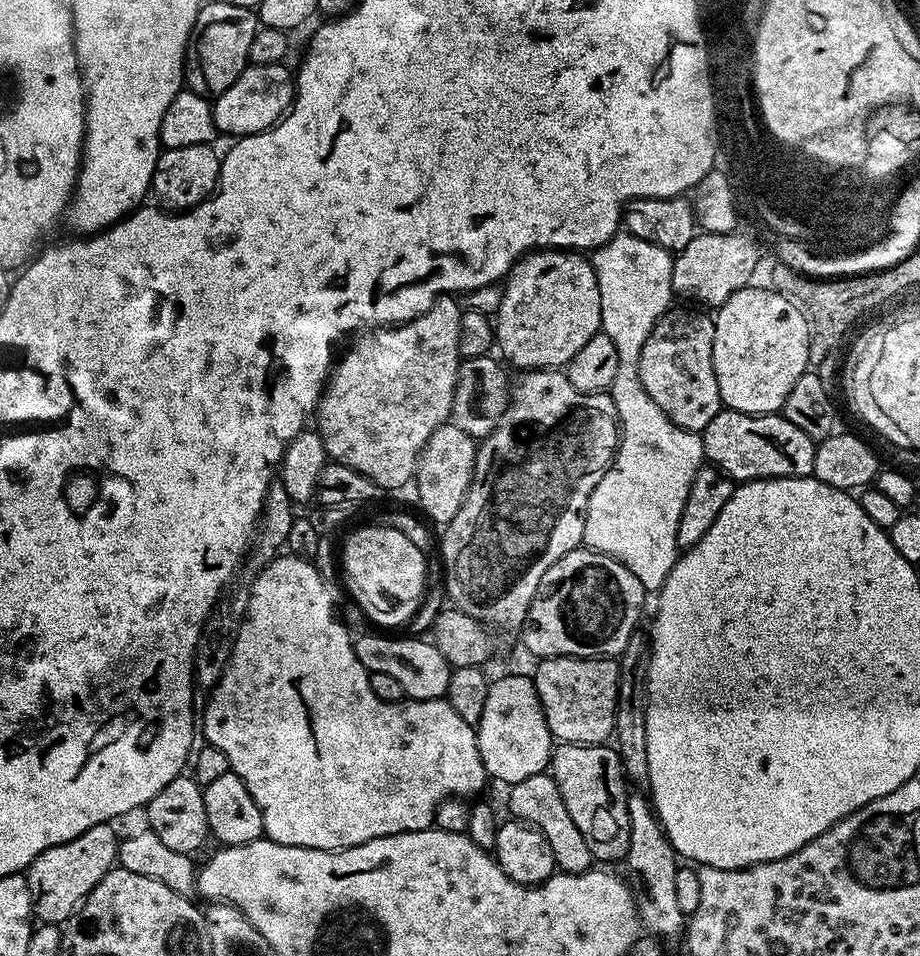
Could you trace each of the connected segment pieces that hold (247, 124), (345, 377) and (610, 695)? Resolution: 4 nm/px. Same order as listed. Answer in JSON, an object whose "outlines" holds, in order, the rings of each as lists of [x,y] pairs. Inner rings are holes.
{"outlines":[[[[284,62],[279,64],[249,63],[248,67],[242,70],[242,74],[238,74],[236,81],[226,91],[221,92],[219,96],[215,97],[214,103],[212,104],[212,113],[214,114],[217,133],[224,135],[225,132],[226,135],[232,136],[231,138],[239,138],[265,132],[267,128],[272,128],[276,125],[286,115],[289,109],[291,109],[296,94],[294,72],[293,69],[288,69],[288,66]]],[[[455,295],[440,296],[426,314],[405,324],[365,331],[347,345],[348,353],[335,361],[314,416],[329,461],[358,470],[382,490],[400,488],[415,477],[420,451],[426,446],[430,434],[434,434],[438,426],[449,423],[452,415],[454,386],[458,382],[462,359],[458,350],[461,311]]],[[[550,656],[539,661],[534,683],[548,729],[557,741],[565,744],[604,744],[616,727],[616,687],[620,665],[612,658],[586,656]]]]}

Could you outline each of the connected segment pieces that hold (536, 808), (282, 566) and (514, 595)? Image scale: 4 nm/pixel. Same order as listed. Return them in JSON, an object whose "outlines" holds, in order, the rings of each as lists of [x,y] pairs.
{"outlines":[[[[543,771],[530,778],[522,778],[522,782],[511,785],[507,792],[507,815],[540,830],[546,842],[550,842],[550,850],[554,850],[554,862],[559,871],[578,874],[593,867],[594,857],[590,854],[590,846],[586,846],[582,830],[574,826],[574,818],[570,818],[570,810],[566,810],[566,802],[562,802],[562,794],[558,794],[558,786],[551,774]]],[[[281,554],[272,560],[262,571],[255,573],[254,579],[251,581],[250,591],[248,594],[248,609],[244,615],[244,621],[240,627],[239,634],[236,635],[236,641],[232,647],[230,654],[230,662],[226,666],[226,670],[222,674],[220,681],[214,685],[207,693],[208,705],[204,708],[204,740],[212,744],[218,750],[222,750],[222,754],[226,754],[226,758],[230,758],[230,766],[232,773],[238,778],[242,778],[242,782],[246,782],[246,790],[250,790],[250,798],[254,798],[254,802],[258,802],[258,806],[262,810],[262,822],[264,823],[264,836],[269,840],[285,844],[286,846],[298,846],[299,848],[317,848],[318,850],[326,850],[327,852],[338,852],[342,848],[353,848],[362,842],[370,842],[374,838],[386,838],[394,834],[406,834],[407,832],[417,832],[418,830],[426,830],[433,827],[436,819],[436,811],[438,806],[444,800],[453,798],[476,798],[480,791],[484,788],[484,783],[489,783],[490,777],[486,766],[482,766],[482,758],[478,754],[478,742],[476,741],[475,727],[466,722],[462,722],[462,717],[454,710],[454,706],[450,706],[447,699],[438,700],[413,700],[405,698],[403,700],[395,700],[394,702],[386,702],[382,698],[378,698],[378,694],[374,694],[374,690],[370,690],[370,675],[362,666],[362,662],[358,662],[358,654],[354,643],[354,636],[348,633],[346,625],[340,621],[340,616],[336,613],[336,600],[332,597],[332,592],[328,589],[328,584],[324,581],[324,576],[318,569],[312,565],[311,559],[304,559],[301,556],[293,556],[291,554]]],[[[533,368],[521,371],[517,376],[520,377],[517,380],[515,377],[510,388],[510,403],[506,414],[502,414],[495,430],[479,441],[476,450],[476,465],[468,493],[458,514],[454,514],[449,524],[443,525],[444,537],[441,540],[439,537],[438,548],[440,544],[440,556],[444,559],[444,588],[452,599],[449,601],[466,614],[470,614],[475,620],[482,621],[483,624],[489,626],[501,624],[504,628],[517,627],[516,629],[519,629],[528,619],[528,611],[534,602],[538,582],[542,582],[542,574],[546,574],[546,570],[550,570],[550,566],[554,566],[558,558],[570,554],[570,550],[584,544],[584,519],[590,502],[590,494],[594,494],[594,486],[602,482],[602,478],[608,472],[608,467],[612,465],[612,459],[616,456],[616,449],[620,447],[620,415],[608,392],[577,390],[563,371],[555,368]]]]}

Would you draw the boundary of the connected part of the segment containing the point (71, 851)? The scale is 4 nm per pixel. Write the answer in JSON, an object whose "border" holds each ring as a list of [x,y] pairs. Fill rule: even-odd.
{"border":[[[111,823],[99,824],[78,834],[78,838],[70,838],[70,842],[50,846],[34,858],[26,875],[32,895],[32,914],[39,923],[63,925],[117,863],[118,837],[112,828],[115,827]]]}

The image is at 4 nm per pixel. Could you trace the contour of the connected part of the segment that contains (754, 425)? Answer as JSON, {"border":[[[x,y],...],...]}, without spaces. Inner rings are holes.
{"border":[[[721,410],[714,422],[704,428],[702,439],[707,463],[725,472],[734,482],[781,480],[787,476],[811,476],[814,472],[817,441],[812,440],[810,434],[798,430],[798,426],[794,426],[794,422],[790,422],[782,414],[755,416],[745,412]]]}

